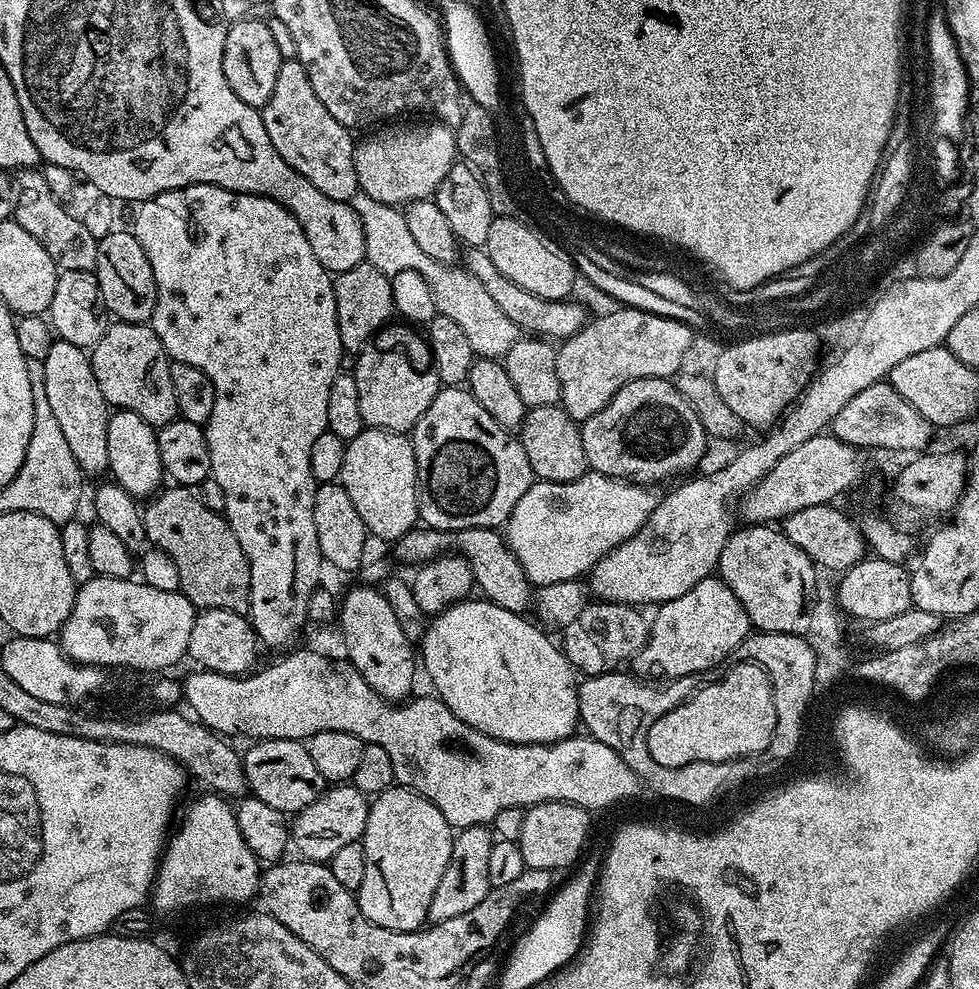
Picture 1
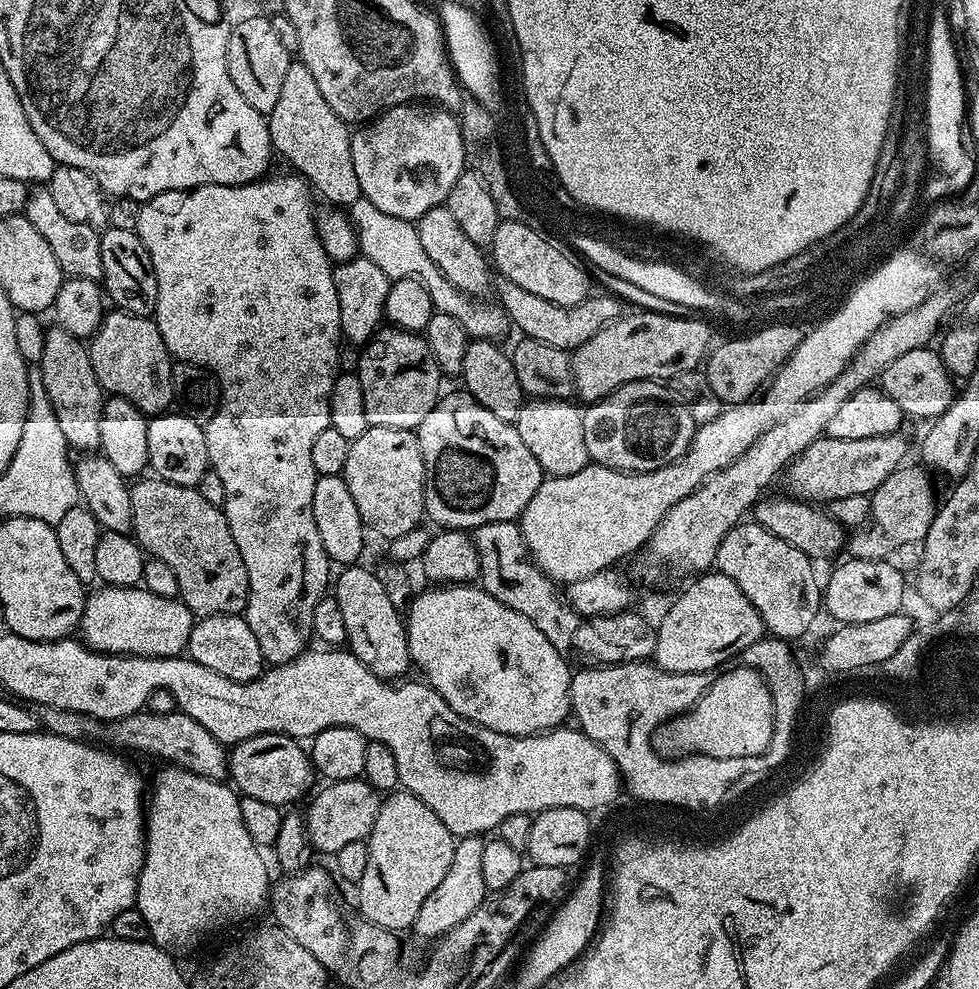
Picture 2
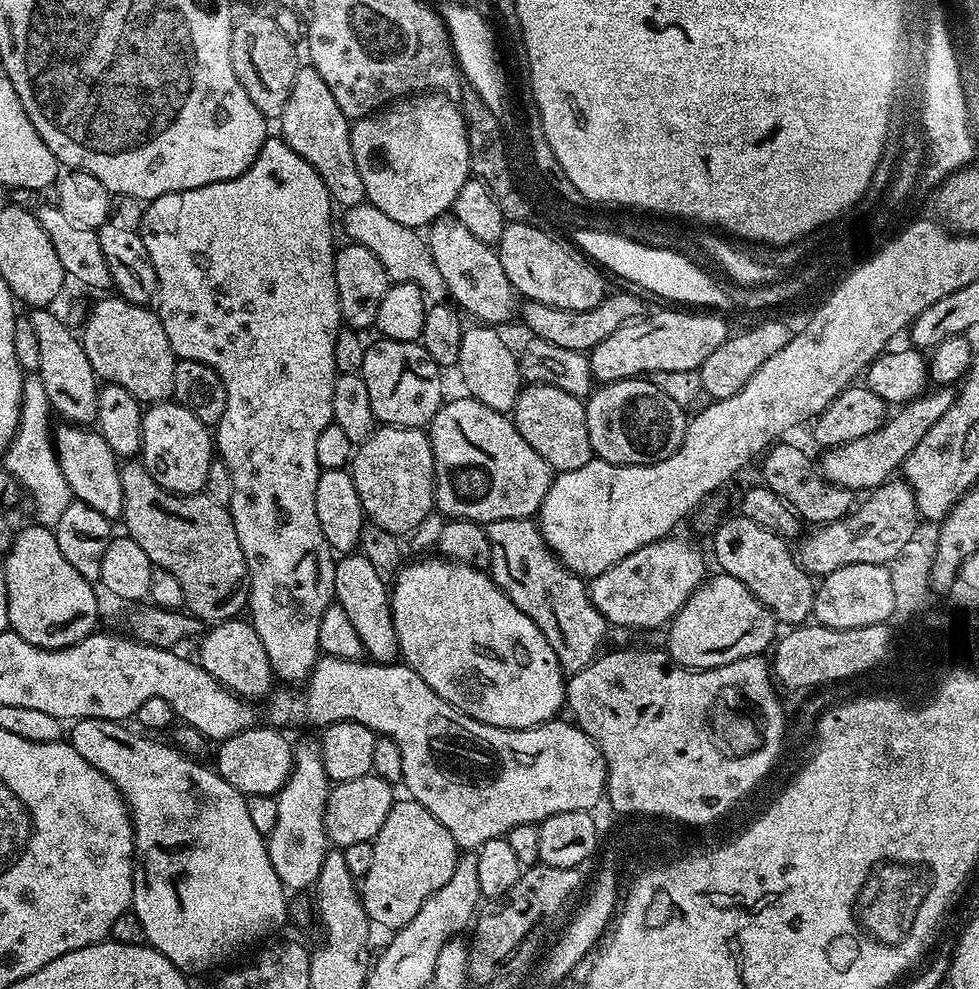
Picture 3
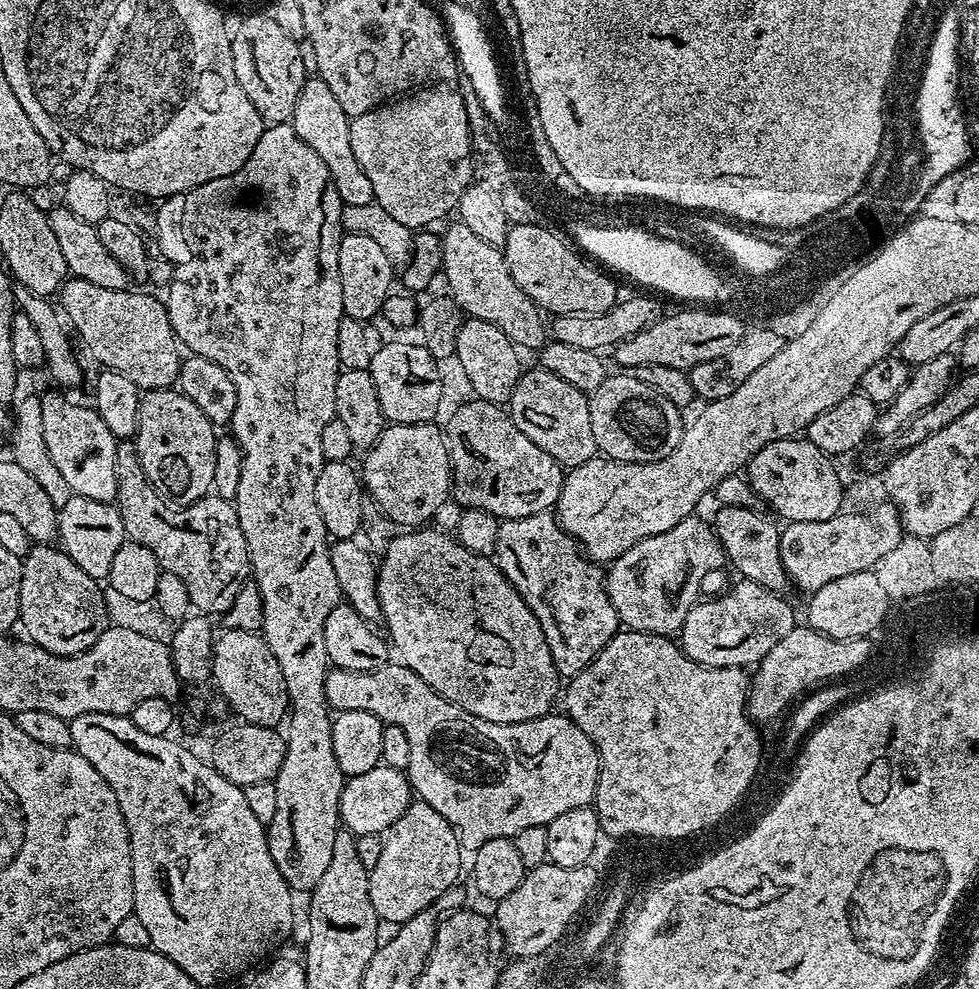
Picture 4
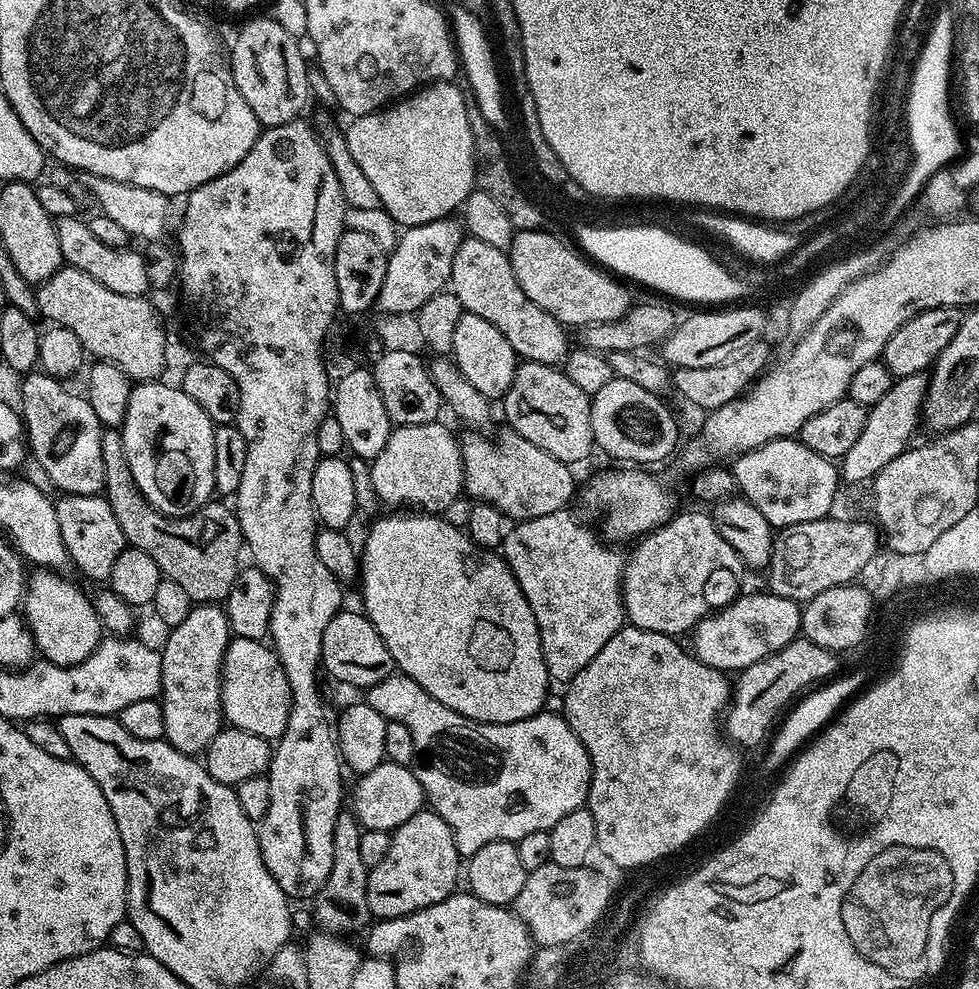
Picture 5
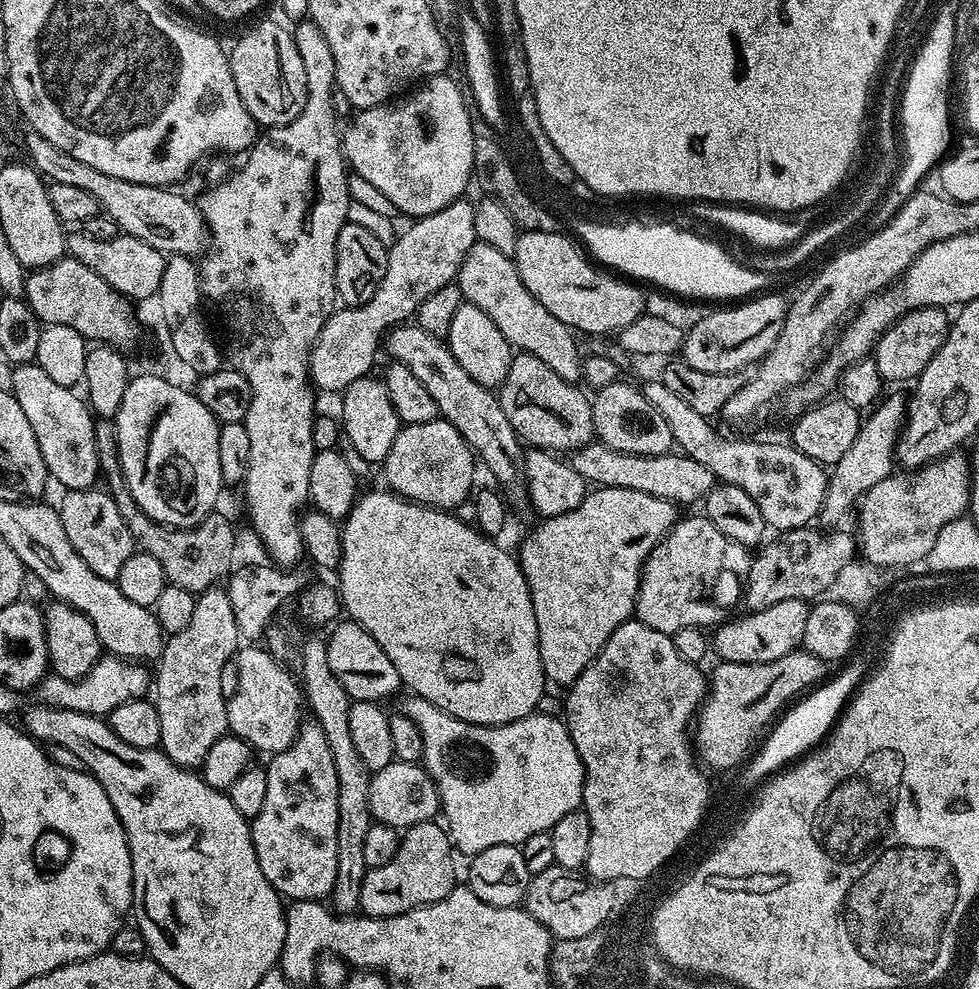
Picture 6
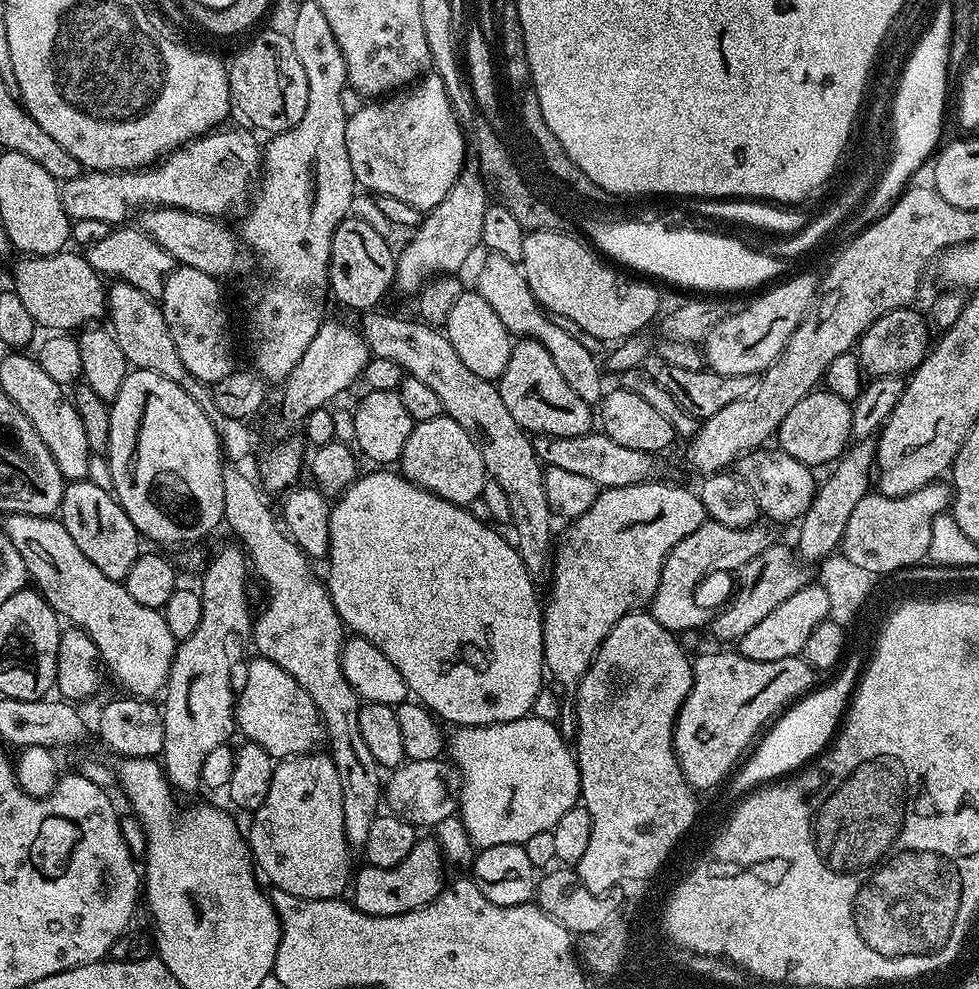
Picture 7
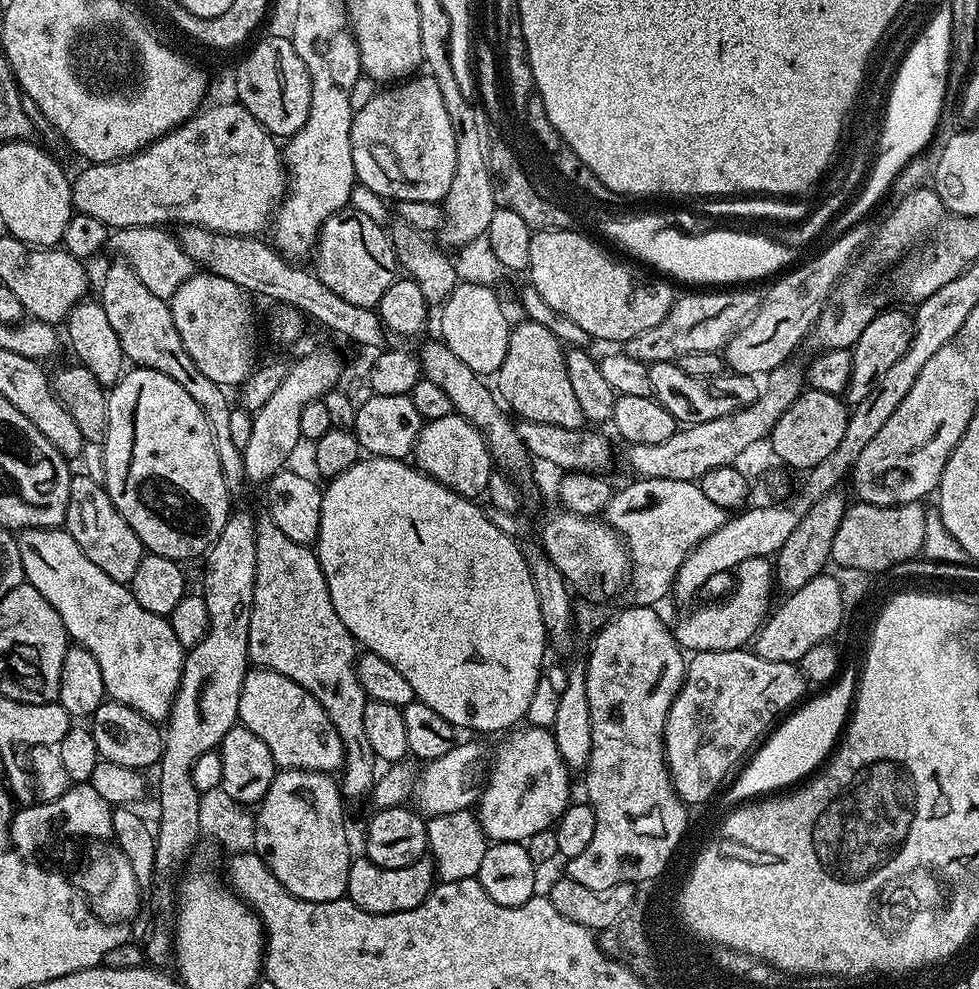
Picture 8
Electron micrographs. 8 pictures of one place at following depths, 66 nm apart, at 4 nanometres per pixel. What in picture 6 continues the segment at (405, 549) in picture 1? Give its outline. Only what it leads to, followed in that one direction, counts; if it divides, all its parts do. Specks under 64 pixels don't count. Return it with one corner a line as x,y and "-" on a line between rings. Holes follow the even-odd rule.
596,486
589,491
581,504
574,506
574,510
570,510
566,514
558,514
557,516
541,519
539,521
541,524
521,542
520,552
518,551
520,569
528,583
530,598
534,606
534,618
538,622
538,642
540,643
542,670
551,683
553,680
556,684
564,684
563,686
572,685
582,674
582,670
586,670
586,666
590,666
593,658
606,646
610,634
614,634
614,630
618,630
618,626
622,626
627,620
633,619
644,563
647,561
647,556
652,553
654,548
660,544
661,540
677,524
678,514
676,514
676,511
678,511
676,504
668,501
666,498
655,497
654,494
646,494
642,490

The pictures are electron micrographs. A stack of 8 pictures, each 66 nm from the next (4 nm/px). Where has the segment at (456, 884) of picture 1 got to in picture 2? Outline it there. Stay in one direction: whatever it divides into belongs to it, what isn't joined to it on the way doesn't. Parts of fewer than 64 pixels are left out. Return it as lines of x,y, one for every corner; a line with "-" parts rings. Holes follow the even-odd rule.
465,836
457,839
454,858
450,862
450,870
446,870
446,878
438,882
438,887
422,902
422,910
418,910
418,918
414,918
411,931
416,932
420,940
435,942
440,937
454,930
458,922
470,918
474,910
483,902
484,897
488,895
486,882
482,882
482,850
484,849
484,840
480,836

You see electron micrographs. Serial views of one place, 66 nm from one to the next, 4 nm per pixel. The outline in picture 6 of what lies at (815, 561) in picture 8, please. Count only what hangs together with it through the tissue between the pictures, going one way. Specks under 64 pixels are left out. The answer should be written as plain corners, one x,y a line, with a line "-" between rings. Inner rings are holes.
888,396
875,405
873,416
865,415
863,417
860,429
858,430
858,438
854,438
854,446
850,446
850,450
846,450
846,454
842,454
842,458
838,458
838,462
831,465
830,475
828,476
828,485
826,486
824,507
819,513
819,523
828,525
824,526
840,526
844,520
844,515
848,511
855,509
863,500
864,496
874,486
878,486
878,482
882,482
886,477
893,475
894,461
896,460
896,443
900,437
900,430
904,427
904,417
906,415
905,397

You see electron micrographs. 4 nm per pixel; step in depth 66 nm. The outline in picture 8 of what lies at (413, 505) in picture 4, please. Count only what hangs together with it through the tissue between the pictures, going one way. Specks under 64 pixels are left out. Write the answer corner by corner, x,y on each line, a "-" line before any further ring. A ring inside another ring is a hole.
455,414
425,423
416,439
414,464
442,486
469,498
480,498
487,493
494,471
492,455
484,435
469,420

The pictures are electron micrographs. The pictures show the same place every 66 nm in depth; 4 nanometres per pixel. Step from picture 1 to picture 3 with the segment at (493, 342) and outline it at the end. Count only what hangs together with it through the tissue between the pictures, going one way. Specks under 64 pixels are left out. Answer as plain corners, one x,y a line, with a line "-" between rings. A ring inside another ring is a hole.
367,202
343,209
342,215
347,239
358,246
366,246
366,250
370,250
370,254
374,254
374,258
382,262
389,281
416,284
432,302
443,301
448,296
442,274
438,274
438,266
434,266
425,237
417,229
394,222
389,215
378,210
378,206

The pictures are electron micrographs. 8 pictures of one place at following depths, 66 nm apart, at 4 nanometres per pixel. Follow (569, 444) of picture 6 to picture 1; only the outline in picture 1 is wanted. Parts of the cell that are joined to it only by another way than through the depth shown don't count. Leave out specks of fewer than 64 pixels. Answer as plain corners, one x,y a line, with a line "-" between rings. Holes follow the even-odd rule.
559,403
527,409
518,435
526,450
526,458
530,458
532,474
536,480
574,482
589,471
586,450
582,450
580,424
570,419

